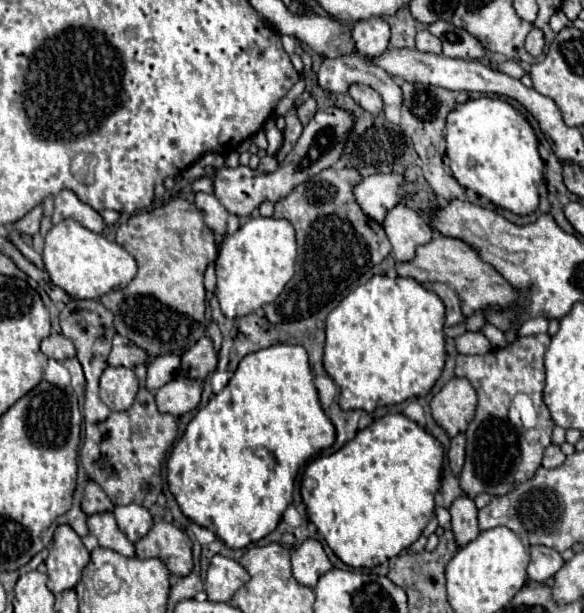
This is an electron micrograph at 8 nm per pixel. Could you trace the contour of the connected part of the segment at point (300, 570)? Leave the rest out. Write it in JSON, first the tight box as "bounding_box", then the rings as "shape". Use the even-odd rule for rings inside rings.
{"bounding_box":[292,540,332,588],"shape":[[[306,540],[292,554],[292,576],[298,584],[314,588],[318,578],[332,570],[332,564],[318,540]]]}

